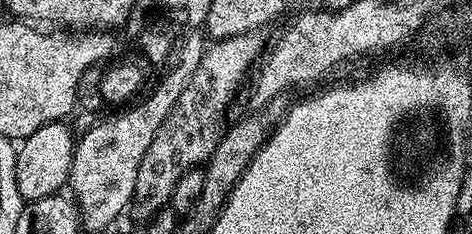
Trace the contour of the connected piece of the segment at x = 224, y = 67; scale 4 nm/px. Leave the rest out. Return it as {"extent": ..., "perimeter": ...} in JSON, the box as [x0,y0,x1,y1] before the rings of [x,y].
{"extent":[133,33,264,218],"perimeter":[[[255,33],[225,37],[212,45],[215,46],[212,49],[210,46],[204,52],[197,71],[193,71],[179,103],[173,107],[165,123],[161,123],[157,135],[153,135],[153,143],[149,143],[149,151],[145,151],[141,159],[141,167],[137,167],[133,209],[140,213],[140,218],[150,217],[170,202],[173,187],[177,187],[177,179],[181,179],[186,169],[206,166],[223,137],[224,126],[219,125],[219,120],[230,107],[231,100],[239,89],[239,80],[252,72],[251,64],[260,60],[261,50],[264,48],[262,39]]]}

